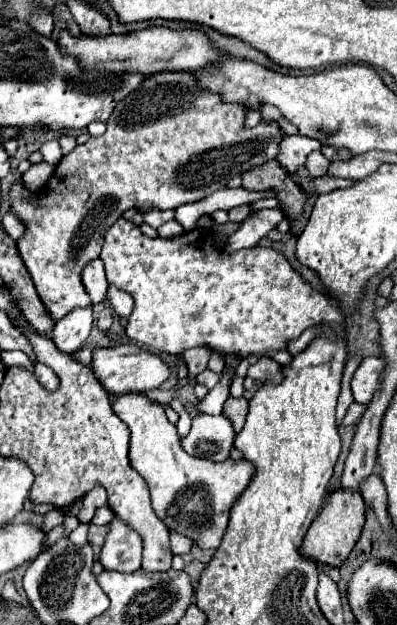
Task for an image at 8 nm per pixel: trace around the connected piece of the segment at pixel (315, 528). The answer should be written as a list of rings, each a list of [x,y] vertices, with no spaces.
[[[335,490],[329,496],[327,506],[321,510],[321,514],[309,526],[309,530],[303,538],[303,544],[301,544],[301,556],[311,558],[319,566],[327,564],[327,566],[339,568],[351,554],[355,542],[359,540],[363,524],[365,524],[365,502],[363,502],[361,494]]]

